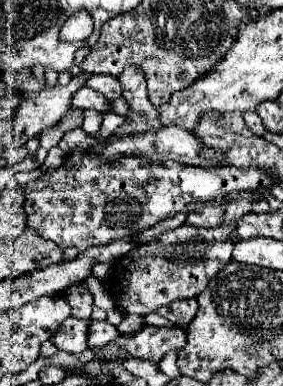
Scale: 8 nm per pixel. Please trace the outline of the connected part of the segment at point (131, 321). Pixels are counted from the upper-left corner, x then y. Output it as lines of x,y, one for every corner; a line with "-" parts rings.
124,315
122,323
118,325
118,331
122,335
132,335
132,333
140,331
142,327
144,327
144,317
140,317
140,315

